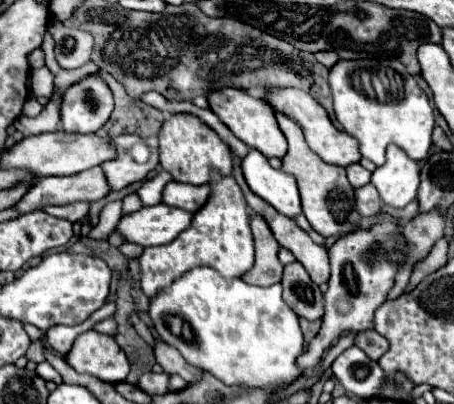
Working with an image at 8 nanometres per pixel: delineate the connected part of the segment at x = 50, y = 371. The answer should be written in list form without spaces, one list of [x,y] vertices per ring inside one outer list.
[[[44,361],[44,363],[40,363],[38,367],[36,367],[36,373],[42,377],[42,379],[46,379],[46,381],[54,381],[56,385],[60,385],[62,383],[62,377],[60,377],[60,373],[48,363],[48,361]]]

